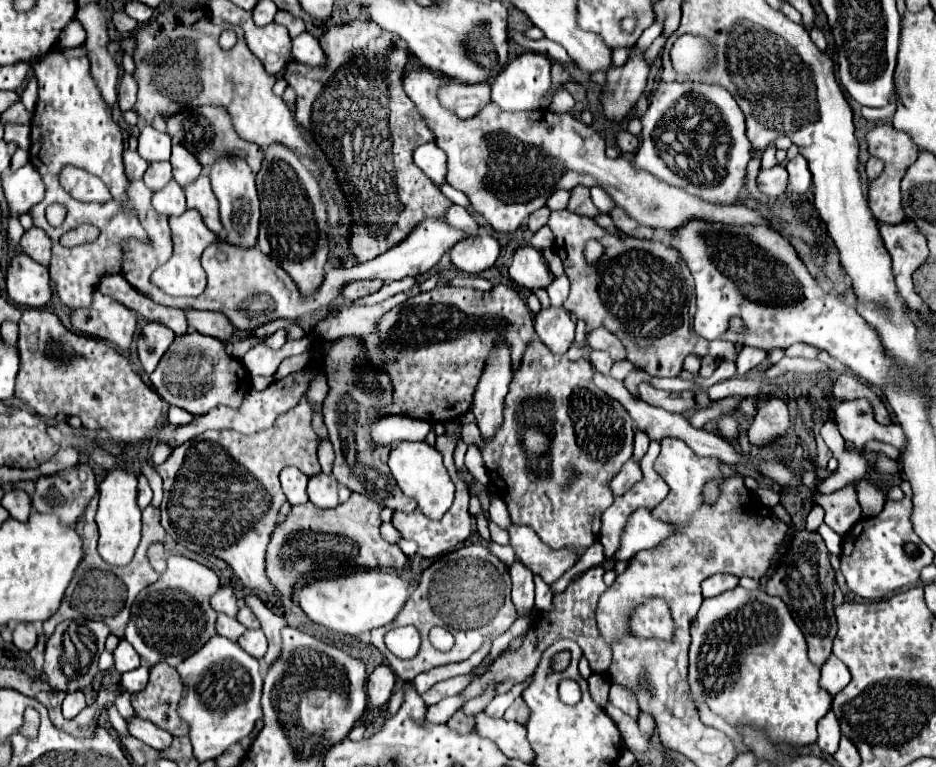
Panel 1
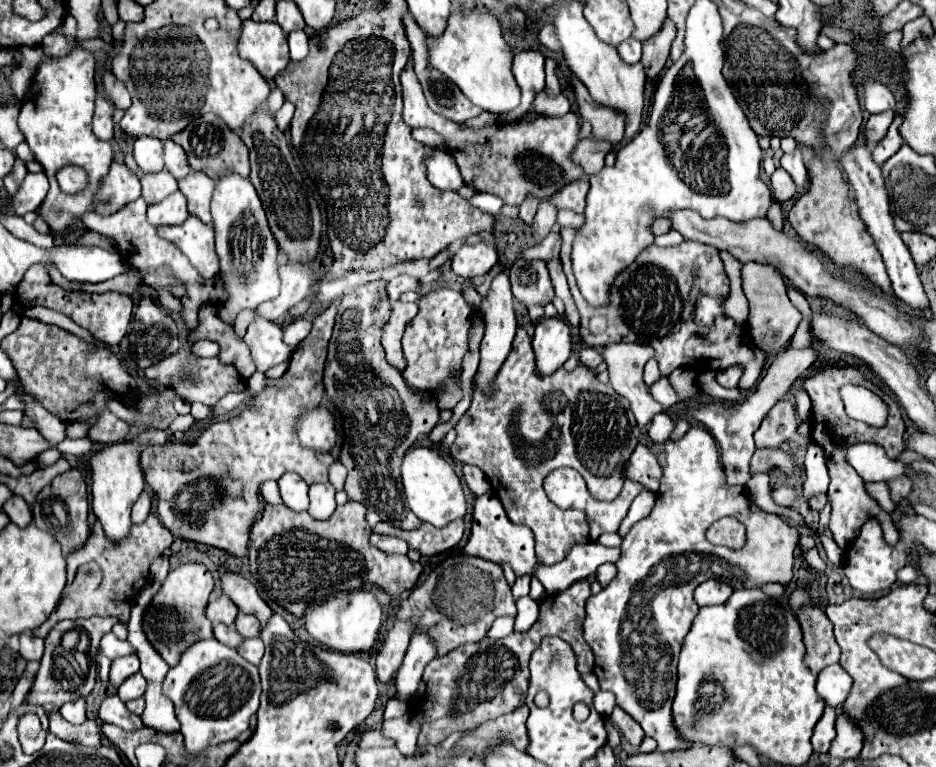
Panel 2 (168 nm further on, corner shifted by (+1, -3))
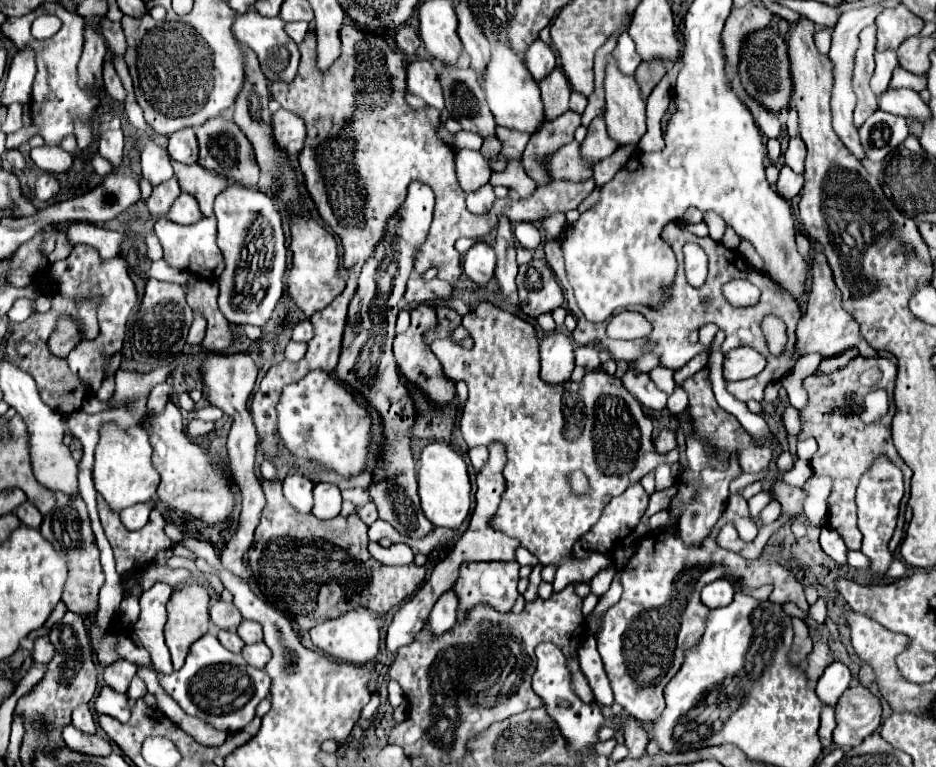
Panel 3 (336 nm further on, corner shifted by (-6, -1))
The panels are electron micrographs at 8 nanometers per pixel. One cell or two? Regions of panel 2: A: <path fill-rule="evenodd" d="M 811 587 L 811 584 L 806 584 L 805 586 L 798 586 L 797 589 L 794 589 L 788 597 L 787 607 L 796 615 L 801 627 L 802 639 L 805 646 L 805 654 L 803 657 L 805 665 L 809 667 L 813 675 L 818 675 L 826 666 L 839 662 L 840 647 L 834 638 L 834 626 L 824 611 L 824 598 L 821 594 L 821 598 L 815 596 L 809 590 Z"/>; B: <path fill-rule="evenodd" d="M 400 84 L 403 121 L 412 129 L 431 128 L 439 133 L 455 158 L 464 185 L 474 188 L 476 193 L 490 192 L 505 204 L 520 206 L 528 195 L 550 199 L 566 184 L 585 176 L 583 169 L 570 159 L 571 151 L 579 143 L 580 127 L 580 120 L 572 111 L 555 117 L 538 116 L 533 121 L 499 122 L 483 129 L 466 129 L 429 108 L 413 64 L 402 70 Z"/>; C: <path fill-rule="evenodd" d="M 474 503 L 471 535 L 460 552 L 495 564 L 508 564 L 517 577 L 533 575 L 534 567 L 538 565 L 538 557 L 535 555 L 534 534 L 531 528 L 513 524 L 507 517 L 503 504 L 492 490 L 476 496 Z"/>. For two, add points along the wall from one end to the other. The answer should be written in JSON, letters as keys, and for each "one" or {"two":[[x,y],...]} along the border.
{"A":"one","B":"one","C":"one"}

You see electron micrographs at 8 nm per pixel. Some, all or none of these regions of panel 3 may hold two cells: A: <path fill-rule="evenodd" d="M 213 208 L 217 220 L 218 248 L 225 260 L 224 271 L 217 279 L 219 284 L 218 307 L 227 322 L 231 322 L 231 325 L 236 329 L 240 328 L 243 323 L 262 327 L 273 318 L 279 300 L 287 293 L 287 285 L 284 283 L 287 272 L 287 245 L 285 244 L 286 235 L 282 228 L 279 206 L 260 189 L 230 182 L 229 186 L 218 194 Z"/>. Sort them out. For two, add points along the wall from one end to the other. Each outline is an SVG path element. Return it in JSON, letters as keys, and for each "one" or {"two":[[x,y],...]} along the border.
{"A":"one"}

